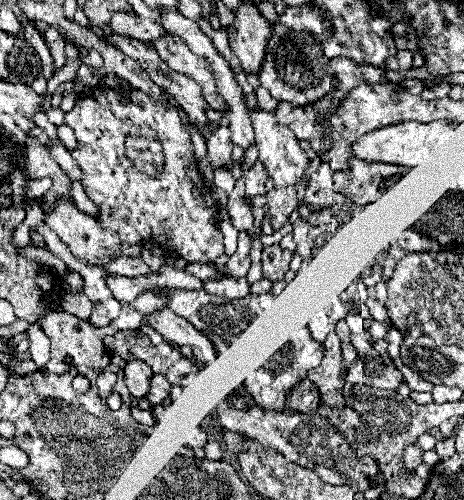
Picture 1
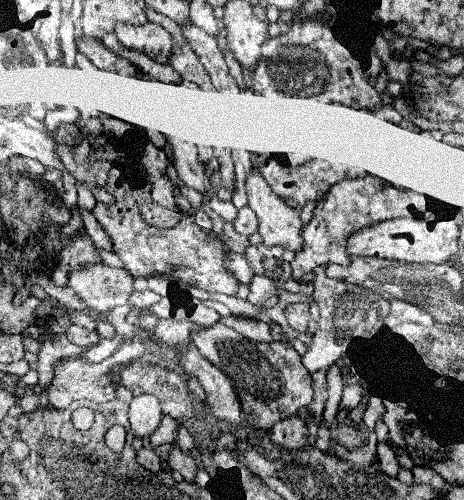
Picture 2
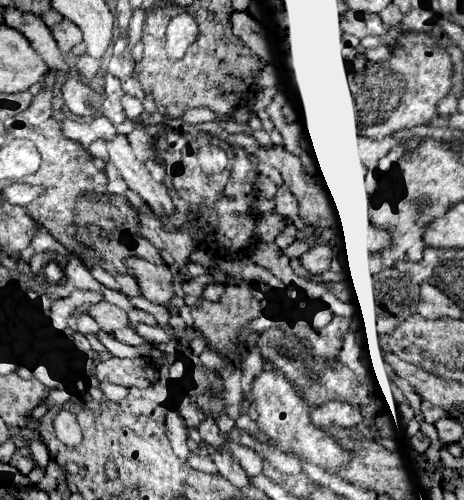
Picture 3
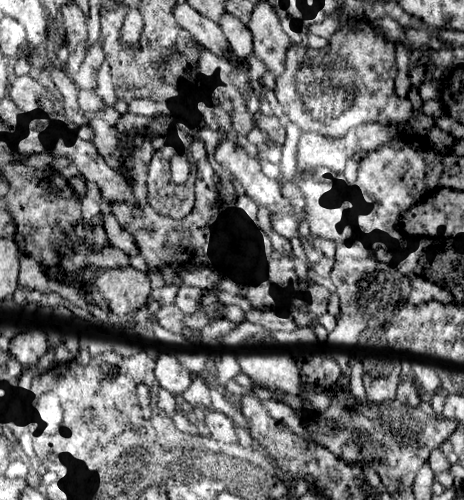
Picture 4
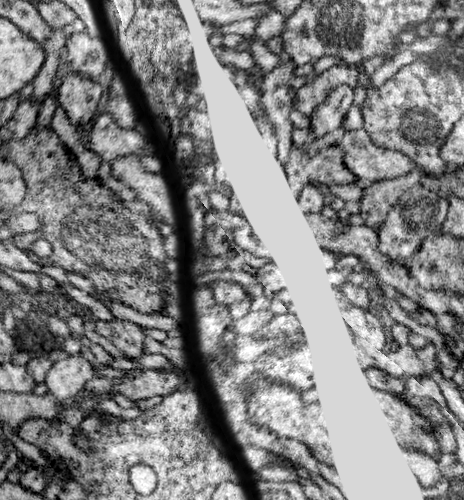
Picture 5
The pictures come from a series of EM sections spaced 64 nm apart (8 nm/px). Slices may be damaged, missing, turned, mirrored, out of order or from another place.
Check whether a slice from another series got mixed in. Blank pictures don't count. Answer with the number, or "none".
none

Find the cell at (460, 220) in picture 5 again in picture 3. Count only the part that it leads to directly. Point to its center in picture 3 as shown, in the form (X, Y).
(433, 304)

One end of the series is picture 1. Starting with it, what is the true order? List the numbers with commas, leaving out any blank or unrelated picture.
1, 2, 4, 3, 5

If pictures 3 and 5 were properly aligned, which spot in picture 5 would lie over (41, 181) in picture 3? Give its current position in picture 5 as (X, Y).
(26, 211)

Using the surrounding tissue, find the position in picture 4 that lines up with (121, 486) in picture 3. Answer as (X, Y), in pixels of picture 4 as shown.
(107, 467)

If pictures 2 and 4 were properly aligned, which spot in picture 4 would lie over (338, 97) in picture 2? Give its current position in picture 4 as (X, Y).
(368, 112)

